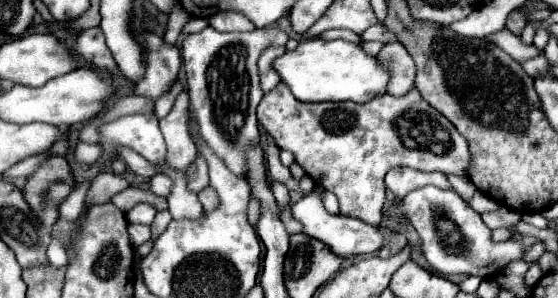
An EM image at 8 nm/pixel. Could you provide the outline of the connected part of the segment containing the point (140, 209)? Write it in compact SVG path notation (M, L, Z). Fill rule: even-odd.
M138 204L130 212L126 212L128 222L140 222L140 224L148 224L148 226L152 224L154 216L156 216L156 210L150 208L150 204Z

